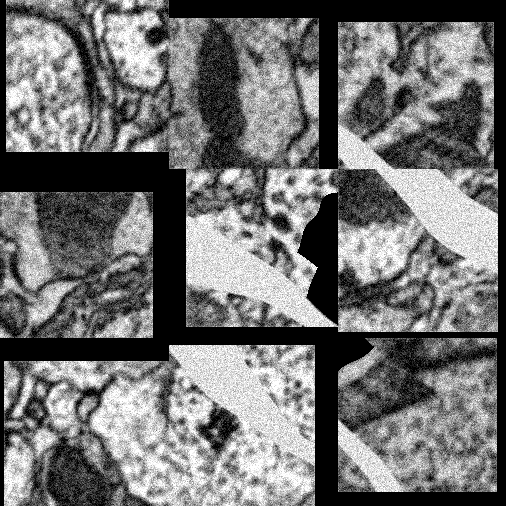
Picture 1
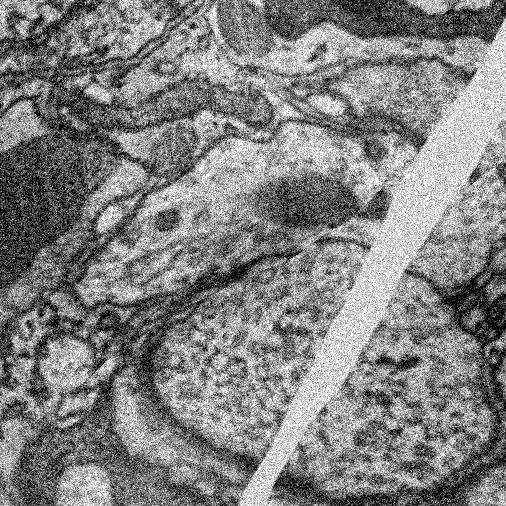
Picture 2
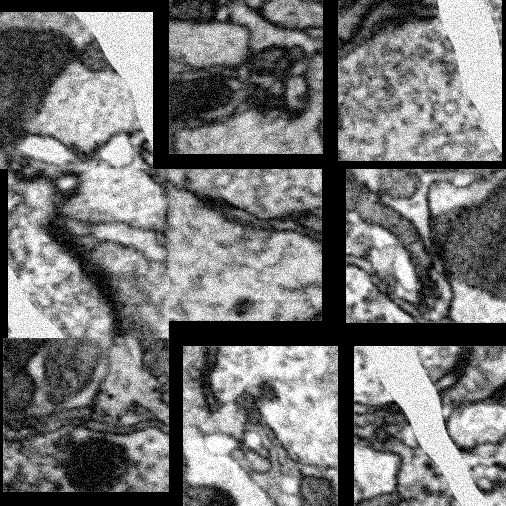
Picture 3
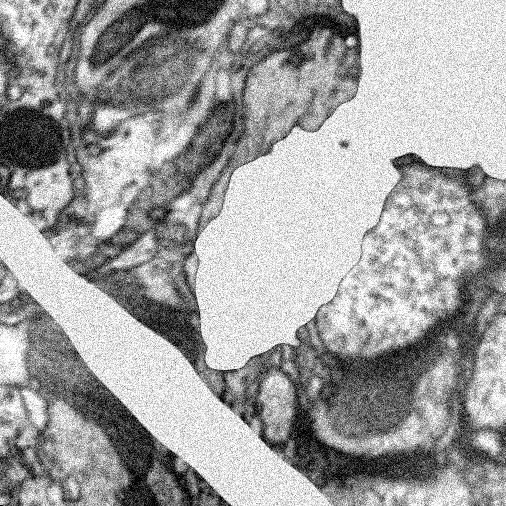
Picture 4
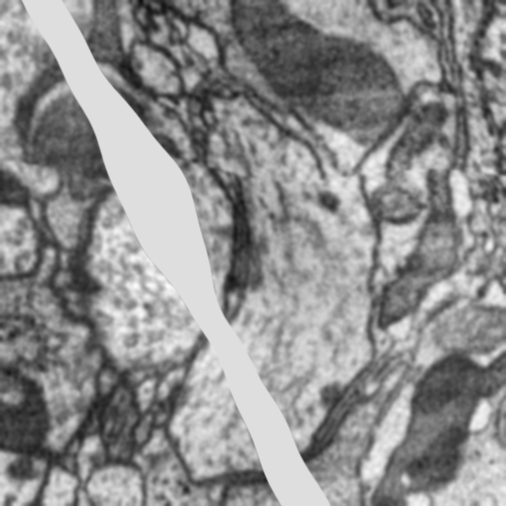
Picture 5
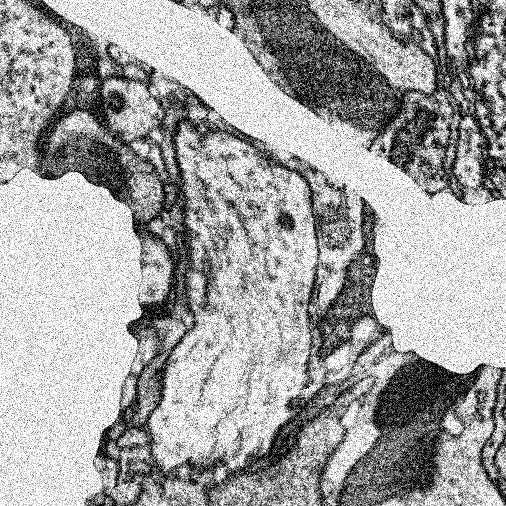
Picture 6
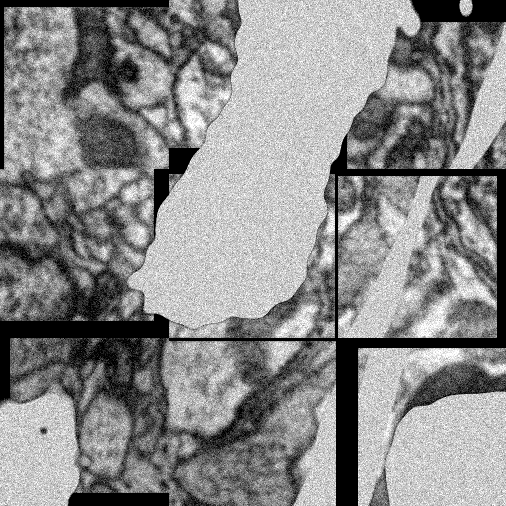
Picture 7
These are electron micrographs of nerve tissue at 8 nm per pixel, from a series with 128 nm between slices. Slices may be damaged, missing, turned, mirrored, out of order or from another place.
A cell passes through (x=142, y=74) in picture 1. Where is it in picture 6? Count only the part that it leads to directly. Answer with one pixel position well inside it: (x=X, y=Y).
(x=131, y=111)

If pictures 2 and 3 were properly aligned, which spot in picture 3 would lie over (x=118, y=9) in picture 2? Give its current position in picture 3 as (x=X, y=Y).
(x=160, y=482)

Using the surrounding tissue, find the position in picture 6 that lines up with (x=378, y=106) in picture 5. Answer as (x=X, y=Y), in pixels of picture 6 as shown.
(x=380, y=110)

